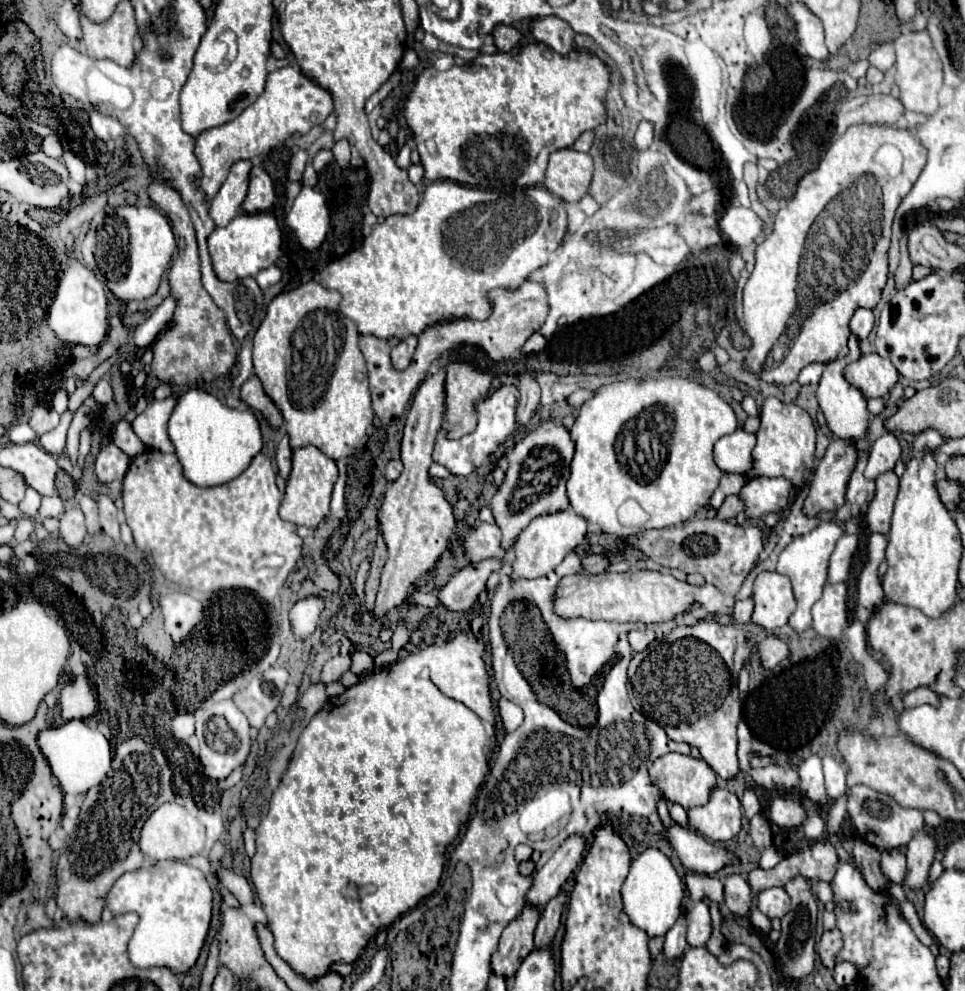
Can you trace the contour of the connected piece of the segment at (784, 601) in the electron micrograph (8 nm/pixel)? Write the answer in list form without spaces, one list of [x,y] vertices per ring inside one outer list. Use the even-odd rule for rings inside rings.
[[[760,572],[756,582],[754,582],[754,614],[752,620],[756,624],[760,624],[762,628],[774,632],[776,628],[782,628],[788,622],[788,616],[794,612],[796,608],[796,600],[792,596],[792,588],[790,588],[790,580],[778,572]]]

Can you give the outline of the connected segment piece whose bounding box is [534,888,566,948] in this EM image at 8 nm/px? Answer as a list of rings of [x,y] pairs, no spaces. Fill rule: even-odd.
[[[562,888],[558,892],[558,896],[554,896],[542,910],[542,916],[538,920],[538,928],[536,928],[536,934],[534,934],[534,940],[536,940],[536,946],[540,948],[540,944],[550,944],[558,926],[560,926],[560,916],[562,916],[562,910],[564,910],[564,904],[566,904],[566,888]]]

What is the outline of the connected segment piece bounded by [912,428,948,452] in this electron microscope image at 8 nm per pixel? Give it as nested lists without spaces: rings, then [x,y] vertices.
[[[930,428],[930,430],[922,432],[922,434],[916,438],[916,442],[912,444],[912,450],[914,450],[914,452],[920,452],[920,448],[932,448],[932,450],[934,450],[934,448],[940,448],[946,440],[948,440],[948,436],[944,436],[942,432]]]

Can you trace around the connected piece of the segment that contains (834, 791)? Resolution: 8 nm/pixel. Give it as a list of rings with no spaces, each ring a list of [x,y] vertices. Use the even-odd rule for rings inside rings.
[[[824,756],[824,778],[826,778],[826,792],[830,798],[838,800],[846,792],[846,772],[844,764],[838,762],[834,756]]]

